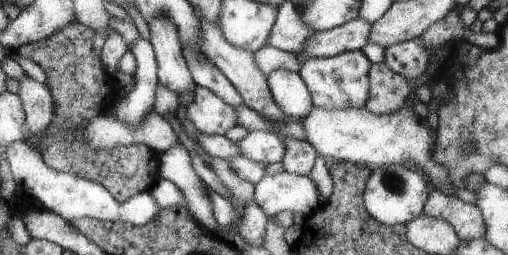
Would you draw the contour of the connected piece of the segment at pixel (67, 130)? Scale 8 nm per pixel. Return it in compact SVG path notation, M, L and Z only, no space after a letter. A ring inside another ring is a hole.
M77 21L70 22L52 34L51 39L28 42L16 50L22 59L35 63L43 71L53 103L53 118L45 130L38 137L24 135L21 140L41 155L47 168L97 183L100 189L111 191L114 201L121 204L127 200L123 193L149 190L159 179L157 153L144 144L101 150L92 150L86 144L87 125L109 109L109 105L118 99L121 89L113 75L105 72L100 59L90 54L93 33Z

